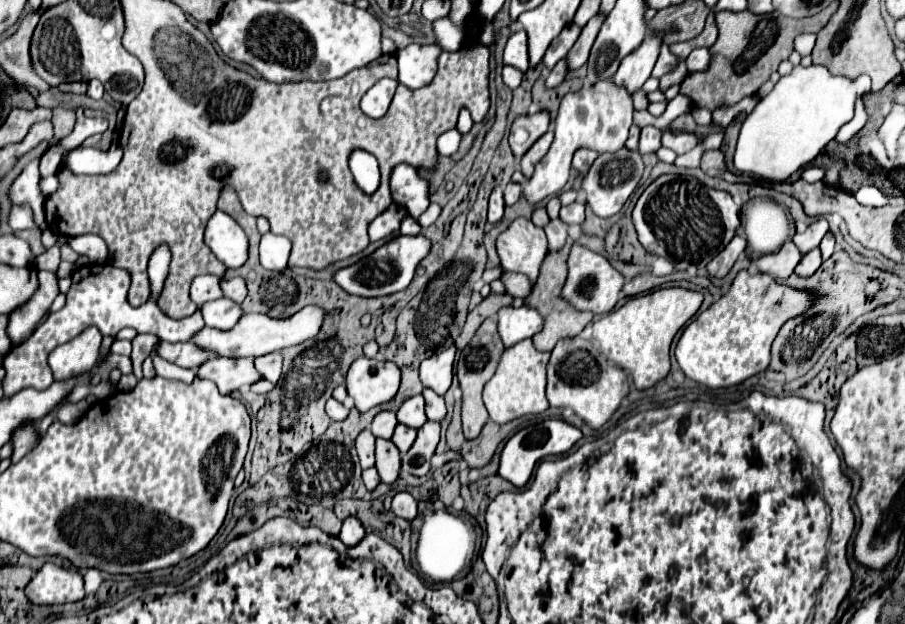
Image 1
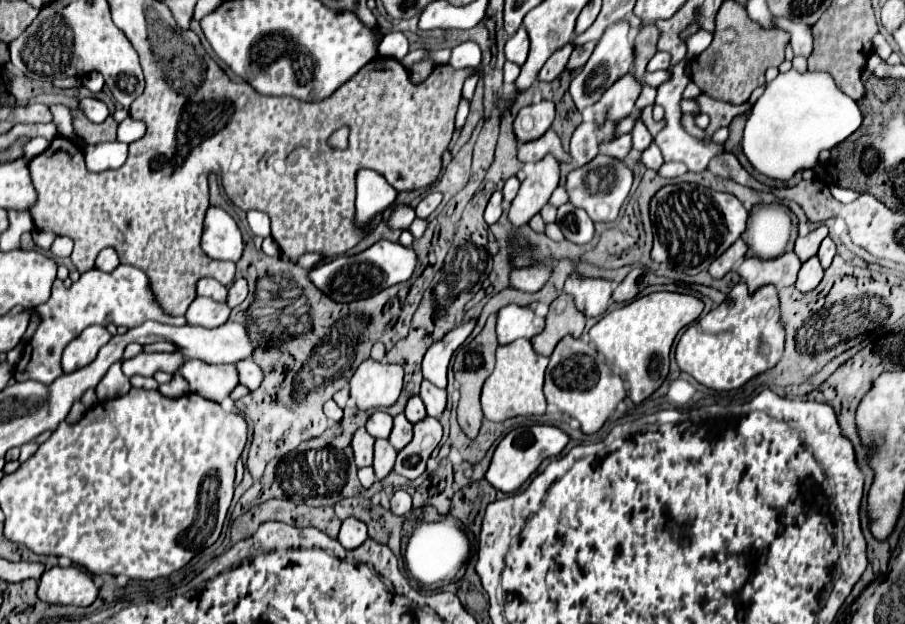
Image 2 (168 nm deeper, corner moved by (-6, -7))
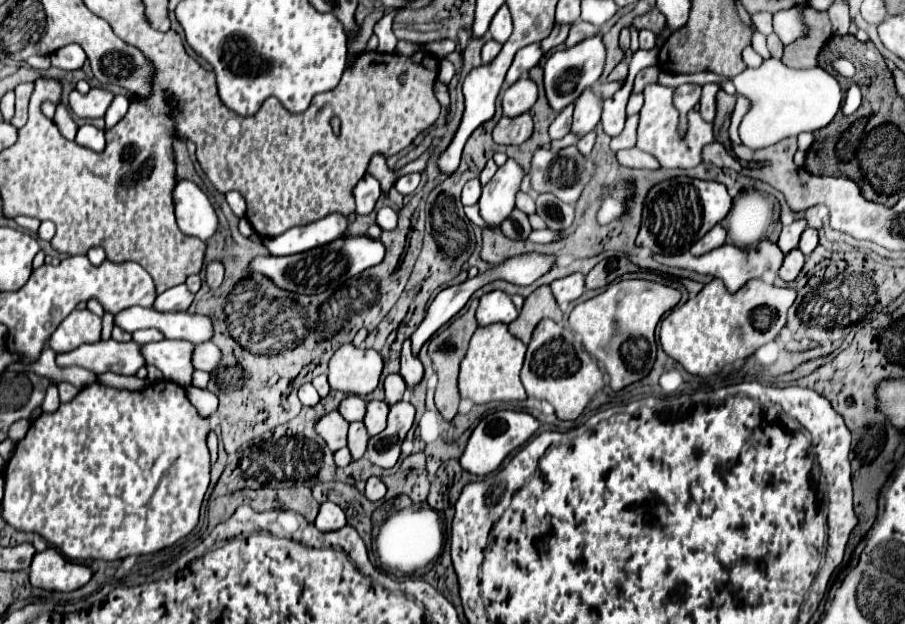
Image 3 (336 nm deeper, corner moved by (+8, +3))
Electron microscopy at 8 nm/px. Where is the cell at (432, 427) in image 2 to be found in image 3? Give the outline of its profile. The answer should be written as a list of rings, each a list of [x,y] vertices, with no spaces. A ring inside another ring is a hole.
[[[401,399],[399,403],[389,407],[387,415],[387,427],[381,431],[381,435],[373,435],[367,443],[367,453],[365,457],[383,469],[391,469],[401,453],[401,443],[407,435],[407,431],[413,427],[415,419],[415,407],[407,401]]]

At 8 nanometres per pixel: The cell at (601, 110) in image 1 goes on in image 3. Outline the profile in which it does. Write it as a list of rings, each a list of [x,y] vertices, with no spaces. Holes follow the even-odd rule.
[[[507,159],[503,167],[497,169],[493,179],[483,187],[479,197],[479,213],[489,227],[497,227],[509,213],[515,209],[515,195],[519,191],[519,183],[523,177],[523,169]]]

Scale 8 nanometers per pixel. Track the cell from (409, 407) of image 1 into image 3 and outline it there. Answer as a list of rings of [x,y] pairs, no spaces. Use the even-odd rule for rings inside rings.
[[[393,373],[393,375],[385,377],[385,395],[387,395],[391,405],[401,401],[405,391],[407,391],[407,385],[405,385],[405,381],[403,381],[403,377],[399,373]]]

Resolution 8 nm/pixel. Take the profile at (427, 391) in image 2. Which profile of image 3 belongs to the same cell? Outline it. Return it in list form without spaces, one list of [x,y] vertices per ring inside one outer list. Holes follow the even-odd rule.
[[[411,339],[403,341],[403,347],[401,347],[401,371],[399,373],[405,379],[407,387],[417,385],[421,381],[421,377],[423,377],[423,365],[411,351]]]

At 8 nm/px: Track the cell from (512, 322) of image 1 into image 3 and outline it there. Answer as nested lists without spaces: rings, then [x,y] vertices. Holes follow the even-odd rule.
[[[491,291],[485,293],[479,299],[479,307],[477,307],[477,323],[479,327],[491,325],[491,323],[505,323],[509,325],[511,321],[515,321],[519,315],[519,311],[515,309],[511,297],[503,291]]]

